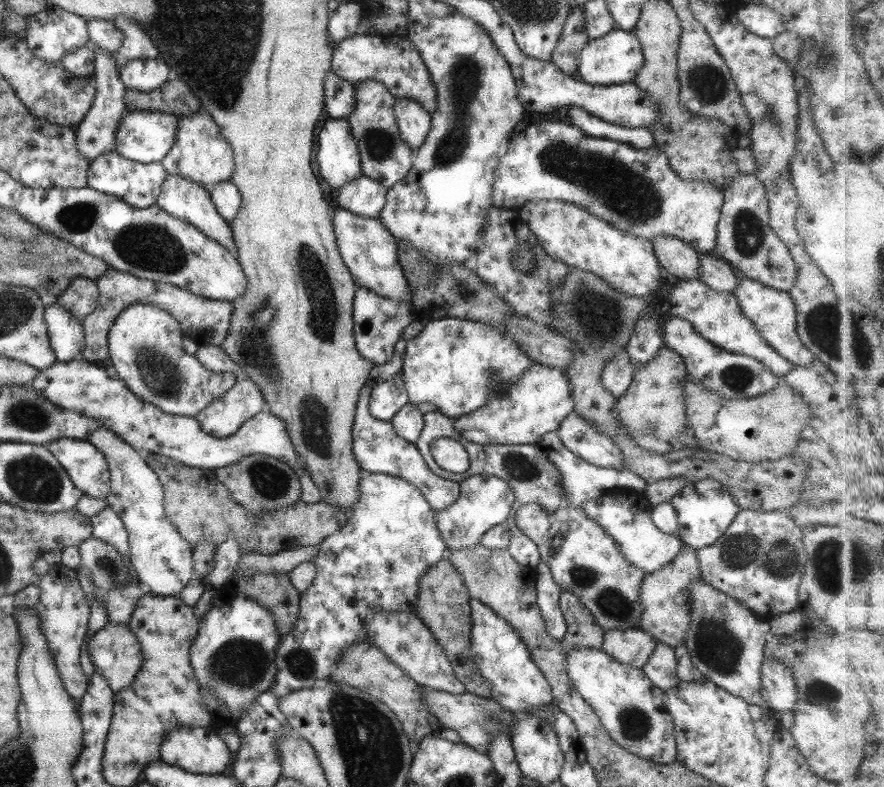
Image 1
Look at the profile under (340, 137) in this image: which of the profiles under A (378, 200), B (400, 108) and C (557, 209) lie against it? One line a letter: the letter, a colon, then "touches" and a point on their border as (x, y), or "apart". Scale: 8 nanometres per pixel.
A: touches (346, 183)
B: apart
C: apart

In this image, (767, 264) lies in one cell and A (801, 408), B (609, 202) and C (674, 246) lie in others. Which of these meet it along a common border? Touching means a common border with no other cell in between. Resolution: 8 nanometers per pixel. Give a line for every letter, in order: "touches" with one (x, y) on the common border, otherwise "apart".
A: apart
B: touches (718, 219)
C: apart

